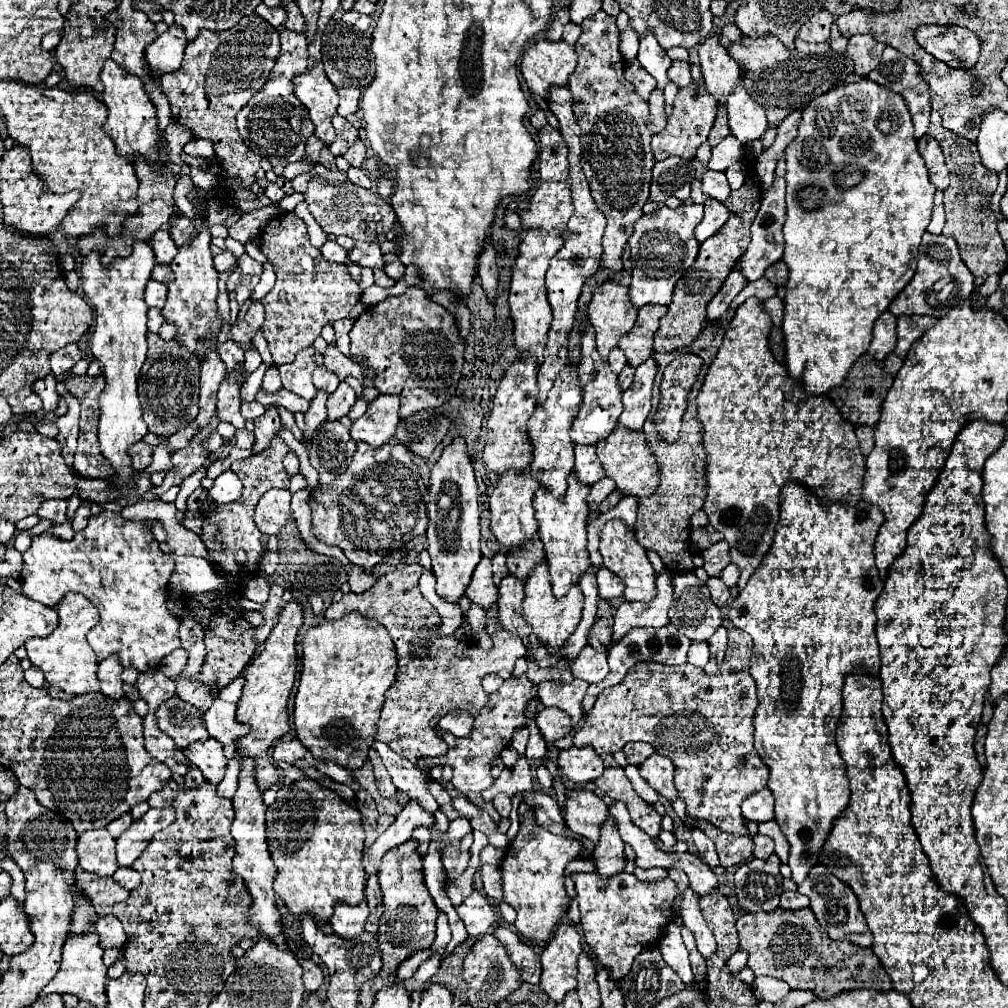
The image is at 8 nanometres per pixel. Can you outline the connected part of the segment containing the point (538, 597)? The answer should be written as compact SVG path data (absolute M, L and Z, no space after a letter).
M540 562L540 566L534 566L530 572L530 578L526 580L526 598L524 598L524 620L532 626L538 640L544 642L544 646L558 650L564 646L564 642L570 638L570 634L576 630L582 614L582 590L578 582L568 590L564 598L554 598L552 586L550 586L550 574L546 570L546 562Z

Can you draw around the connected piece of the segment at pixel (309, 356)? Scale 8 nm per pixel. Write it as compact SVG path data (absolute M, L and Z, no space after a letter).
M304 348L298 352L294 362L278 366L280 378L282 378L282 388L302 396L304 400L312 400L316 394L316 388L312 384L312 372L316 368L314 362L314 348Z

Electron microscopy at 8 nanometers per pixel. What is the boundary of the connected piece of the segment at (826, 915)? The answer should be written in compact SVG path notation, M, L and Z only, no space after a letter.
M822 864L812 866L806 880L802 884L798 884L798 892L806 894L810 898L810 908L812 908L816 920L822 924L822 928L828 932L828 936L832 940L848 940L858 946L872 944L872 932L868 930L864 914L858 906L856 894L850 890L850 886L846 886L844 882L834 878L826 866L822 866Z

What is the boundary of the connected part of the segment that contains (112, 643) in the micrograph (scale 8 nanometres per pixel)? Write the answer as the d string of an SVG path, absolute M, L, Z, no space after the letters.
M100 512L96 516L90 516L88 526L82 532L78 532L72 540L60 540L44 532L42 536L36 536L32 540L32 546L22 556L24 556L22 590L28 598L54 608L64 594L82 592L98 608L100 620L88 632L88 642L96 652L98 662L116 654L124 668L132 666L138 672L146 672L156 668L164 656L168 656L172 650L180 646L180 638L178 638L180 620L174 614L170 614L170 610L166 608L168 576L174 570L174 560L158 548L158 542L152 538L152 530L148 524L124 520L116 512Z

